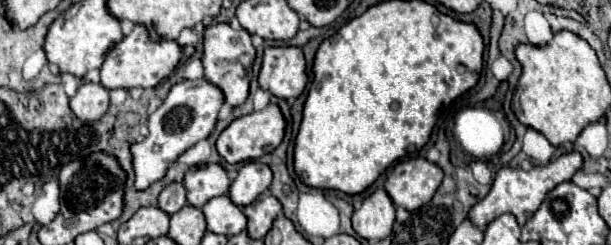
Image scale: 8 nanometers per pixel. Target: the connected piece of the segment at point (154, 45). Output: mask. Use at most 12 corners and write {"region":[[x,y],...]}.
{"region":[[136,26],[106,56],[100,84],[156,88],[182,58]]}

